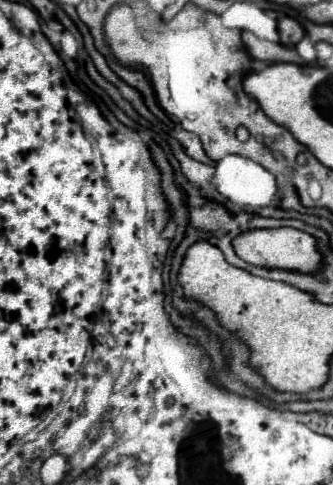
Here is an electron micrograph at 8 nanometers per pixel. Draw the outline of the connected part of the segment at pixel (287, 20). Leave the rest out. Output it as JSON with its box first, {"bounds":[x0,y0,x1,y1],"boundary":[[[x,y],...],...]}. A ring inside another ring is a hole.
{"bounds":[278,17,304,47],"boundary":[[[282,17],[278,21],[278,33],[280,33],[280,43],[288,47],[294,47],[304,37],[304,29],[292,17]]]}

